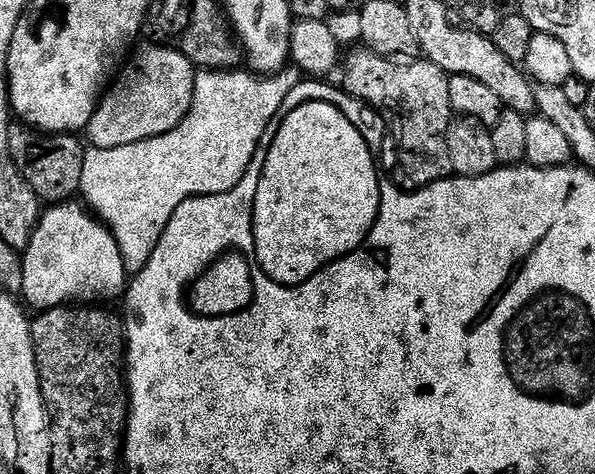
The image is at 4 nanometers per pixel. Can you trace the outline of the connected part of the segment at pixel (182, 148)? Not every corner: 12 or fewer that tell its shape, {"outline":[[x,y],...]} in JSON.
{"outline":[[200,70],[174,130],[89,147],[83,203],[141,272],[242,182],[302,76]]}

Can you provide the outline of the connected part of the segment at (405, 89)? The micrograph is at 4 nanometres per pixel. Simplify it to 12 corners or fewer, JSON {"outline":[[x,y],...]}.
{"outline":[[363,46],[343,91],[373,104],[406,179],[447,180],[448,73]]}

